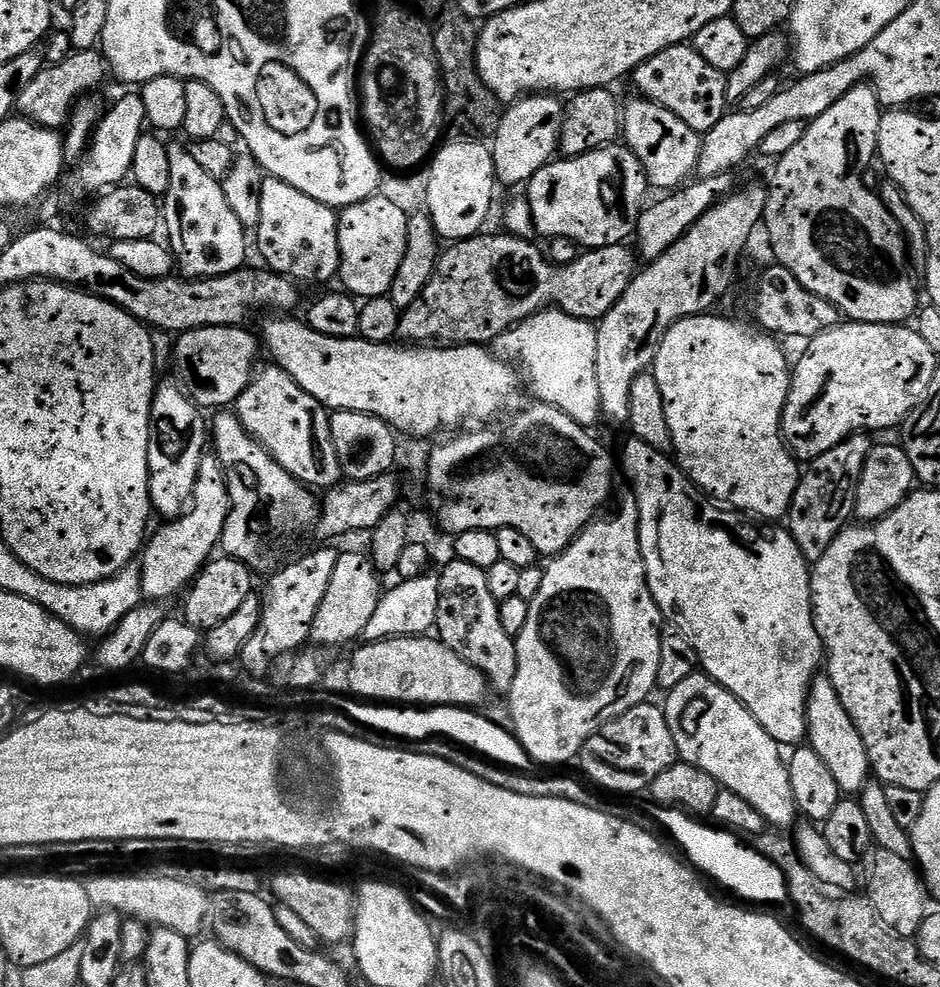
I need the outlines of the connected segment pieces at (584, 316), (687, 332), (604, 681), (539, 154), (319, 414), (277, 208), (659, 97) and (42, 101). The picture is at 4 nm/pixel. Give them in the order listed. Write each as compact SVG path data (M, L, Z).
M488 235L455 241L449 252L441 251L426 290L401 311L396 331L401 341L412 346L433 342L488 346L534 313L551 308L579 320L598 322L626 294L626 286L638 271L637 257L627 243L584 250L574 262L555 265L545 249L531 244L531 239Z
M705 314L682 318L677 324L670 326L670 330L664 335L658 346L656 360L651 366L650 371L652 375L658 378L658 387L662 389L662 402L666 402L666 422L670 425L672 446L684 475L696 485L705 497L741 514L747 514L749 517L759 518L764 522L780 522L788 515L788 507L792 505L794 490L798 490L798 482L802 475L801 465L798 463L797 457L793 456L788 441L784 439L784 407L786 406L788 391L792 385L790 360L788 364L788 356L780 349L779 342L781 343L781 341L775 335L757 330L755 327L752 329L747 328L744 324L735 324L734 321L727 320L724 316L716 315Z
M635 495L628 497L617 506L616 512L609 516L601 515L592 521L583 532L577 536L576 541L566 551L559 552L547 561L542 578L542 587L530 602L530 618L526 618L526 626L522 634L515 637L516 653L518 654L518 674L514 674L511 692L507 693L508 712L512 715L511 731L520 742L520 747L528 753L537 765L564 764L567 760L575 761L579 757L584 743L590 739L598 729L606 726L614 718L626 714L634 706L645 703L651 692L657 691L656 679L658 678L658 662L662 658L662 638L660 631L666 627L664 615L654 602L648 585L646 566L640 549L640 515L636 505Z
M529 94L515 101L505 111L490 144L496 179L501 185L523 185L557 155L565 105L556 100L559 99L552 94Z
M275 366L261 367L242 390L234 405L234 415L254 439L290 474L309 489L331 490L341 483L344 471L330 434L332 417L318 398L306 394L288 372Z
M265 178L262 182L262 214L260 224L254 229L254 244L260 247L260 256L271 271L297 285L324 284L337 279L340 270L337 209L310 198L310 194L302 194L302 190L294 190L294 186L286 182L275 178Z
M687 43L675 44L673 48L654 54L654 58L636 67L630 80L636 83L640 91L637 93L643 99L658 106L666 106L666 110L678 114L686 126L701 134L714 130L729 107L730 89L725 73L714 70L714 66L710 66L710 62L706 62L706 58L702 58L702 54L698 54L695 47Z
M73 51L62 63L49 64L41 68L34 82L30 82L26 90L22 90L16 103L19 115L43 128L63 129L78 101L92 94L92 91L103 82L104 75L107 77L109 72L110 69L99 51Z

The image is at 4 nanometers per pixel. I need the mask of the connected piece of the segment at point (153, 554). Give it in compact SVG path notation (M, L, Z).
M206 454L198 466L190 507L183 516L161 523L161 528L147 537L142 549L138 563L142 590L149 601L168 602L171 596L179 597L191 585L201 568L213 559L215 552L212 551L217 551L228 510L228 487L224 471L215 455Z

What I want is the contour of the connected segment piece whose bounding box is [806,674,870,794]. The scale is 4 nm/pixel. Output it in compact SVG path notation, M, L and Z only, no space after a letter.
M817 675L808 691L808 734L807 743L826 762L830 774L834 774L834 782L838 782L841 793L859 794L870 780L870 765L866 746L862 742L862 734L858 734L858 726L846 714L846 706L842 706L842 698L838 698L838 690L834 690L827 675Z

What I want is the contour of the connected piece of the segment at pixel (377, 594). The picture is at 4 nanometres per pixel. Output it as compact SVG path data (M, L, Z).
M341 551L334 562L334 574L330 574L330 586L326 586L322 606L318 606L318 614L314 614L311 643L329 650L328 648L340 648L351 640L359 641L366 630L366 622L370 622L374 610L378 610L382 595L380 579L381 573L372 563L371 555Z

